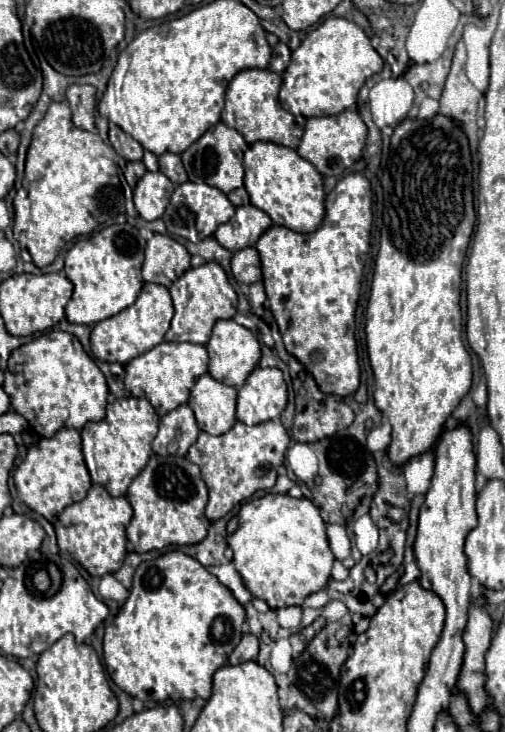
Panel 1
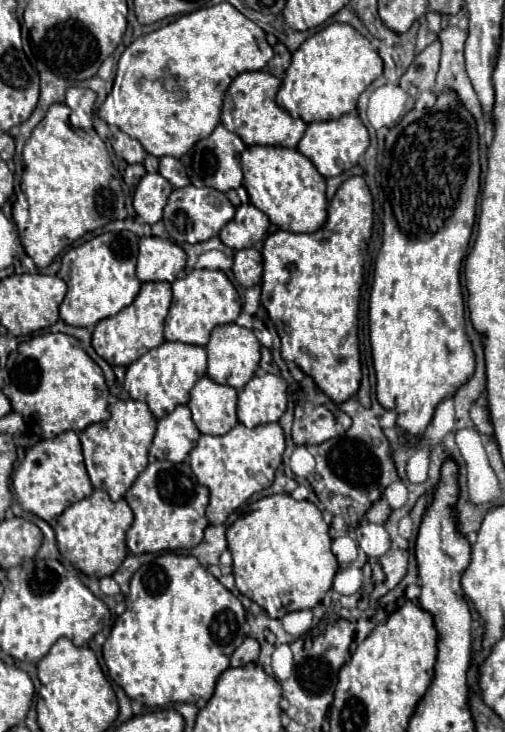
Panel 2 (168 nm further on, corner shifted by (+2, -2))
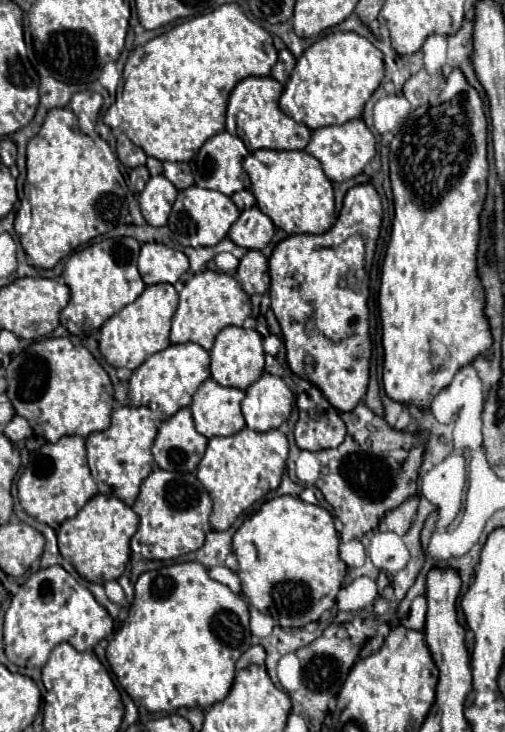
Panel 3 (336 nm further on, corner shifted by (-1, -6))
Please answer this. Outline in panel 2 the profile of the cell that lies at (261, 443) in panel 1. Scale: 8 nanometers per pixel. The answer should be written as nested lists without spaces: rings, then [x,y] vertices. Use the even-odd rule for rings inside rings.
[[[237,423],[229,433],[225,435],[201,435],[195,449],[189,455],[191,469],[209,489],[209,507],[207,507],[207,519],[211,525],[221,525],[227,521],[227,517],[245,503],[253,493],[263,491],[273,483],[275,471],[281,465],[281,457],[285,451],[285,435],[279,423],[267,423],[253,429],[247,429],[245,425]]]

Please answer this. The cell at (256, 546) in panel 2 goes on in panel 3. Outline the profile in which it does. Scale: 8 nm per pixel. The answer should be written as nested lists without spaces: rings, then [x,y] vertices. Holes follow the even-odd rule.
[[[292,495],[270,499],[240,525],[232,539],[232,551],[240,565],[238,577],[242,593],[250,599],[252,607],[270,615],[280,627],[304,627],[310,621],[318,621],[320,615],[334,605],[346,575],[346,563],[338,555],[338,545],[340,539],[334,529],[334,519],[324,507],[304,503]]]

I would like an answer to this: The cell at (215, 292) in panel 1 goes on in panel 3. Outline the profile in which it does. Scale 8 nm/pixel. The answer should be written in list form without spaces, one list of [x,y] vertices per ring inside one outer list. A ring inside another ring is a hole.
[[[202,271],[192,275],[182,291],[180,305],[172,319],[172,335],[170,343],[198,343],[204,349],[212,349],[214,337],[228,325],[242,327],[244,319],[250,315],[250,297],[244,293],[240,283],[226,273],[218,271]]]

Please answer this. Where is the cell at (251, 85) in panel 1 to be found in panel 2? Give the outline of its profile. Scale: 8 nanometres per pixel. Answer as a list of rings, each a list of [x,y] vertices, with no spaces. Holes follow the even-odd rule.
[[[251,71],[235,77],[225,93],[223,115],[221,115],[223,125],[229,131],[237,133],[245,145],[295,147],[301,141],[307,129],[307,123],[301,119],[289,117],[289,113],[275,103],[275,95],[279,87],[281,87],[281,81],[267,71]]]

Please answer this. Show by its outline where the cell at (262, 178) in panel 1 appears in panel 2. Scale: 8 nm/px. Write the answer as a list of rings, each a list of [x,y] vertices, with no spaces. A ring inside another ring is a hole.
[[[247,147],[241,157],[241,169],[243,169],[243,185],[249,193],[251,203],[261,209],[271,223],[275,223],[279,229],[293,231],[293,233],[313,233],[317,231],[325,219],[327,219],[327,195],[325,195],[325,177],[315,169],[315,165],[301,155],[297,149],[285,149],[285,147]]]

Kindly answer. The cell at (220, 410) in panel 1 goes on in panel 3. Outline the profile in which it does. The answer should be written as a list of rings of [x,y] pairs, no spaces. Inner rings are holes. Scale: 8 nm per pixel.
[[[206,379],[192,401],[192,417],[196,431],[204,437],[234,435],[244,429],[244,417],[240,413],[240,401],[244,399],[242,389],[222,387],[212,379]]]

